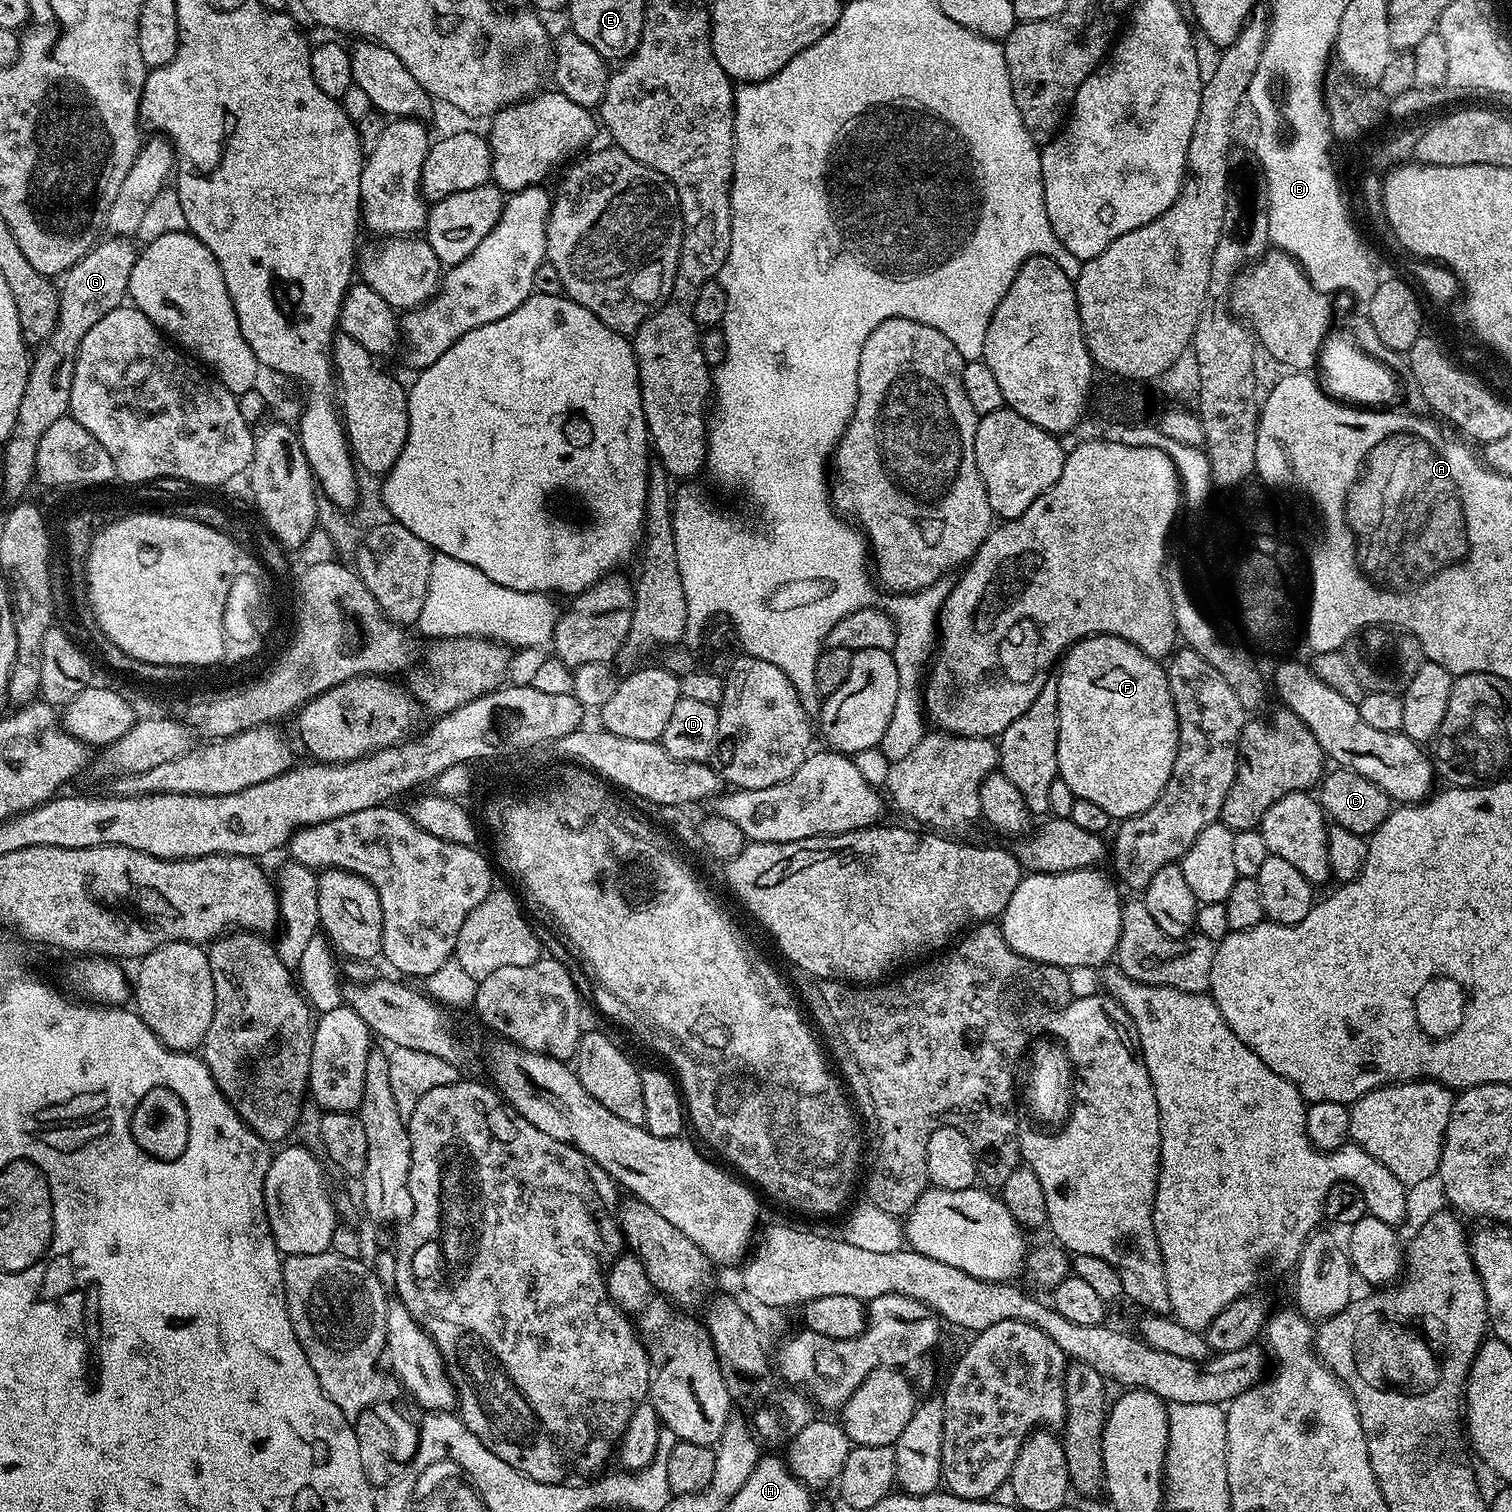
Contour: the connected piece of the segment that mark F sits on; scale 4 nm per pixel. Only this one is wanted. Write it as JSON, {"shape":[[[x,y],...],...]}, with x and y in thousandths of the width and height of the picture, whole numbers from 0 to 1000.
{"shape":[[[718,421],[711,424],[704,431],[697,449],[700,454],[700,515],[708,520],[712,528],[718,528],[726,533],[729,533],[729,536],[731,536],[731,538],[734,538],[736,543],[746,542],[748,540],[755,540],[758,536],[761,536],[761,533],[766,530],[766,525],[769,525],[776,509],[776,501],[779,496],[779,475],[776,470],[776,462],[774,462],[774,451],[771,440],[755,433],[753,427],[739,421]]]}

